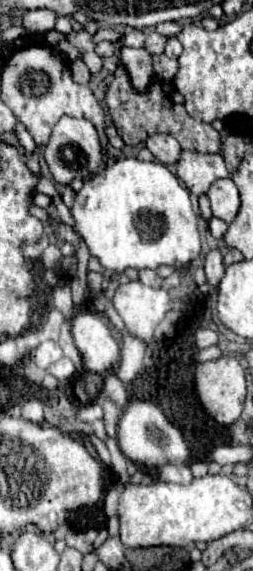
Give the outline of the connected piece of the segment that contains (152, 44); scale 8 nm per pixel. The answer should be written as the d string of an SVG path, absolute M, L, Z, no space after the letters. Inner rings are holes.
M150 32L148 38L146 38L144 48L150 50L150 52L154 52L154 54L160 54L164 50L164 44L166 44L166 38L164 36L158 36L156 32Z

